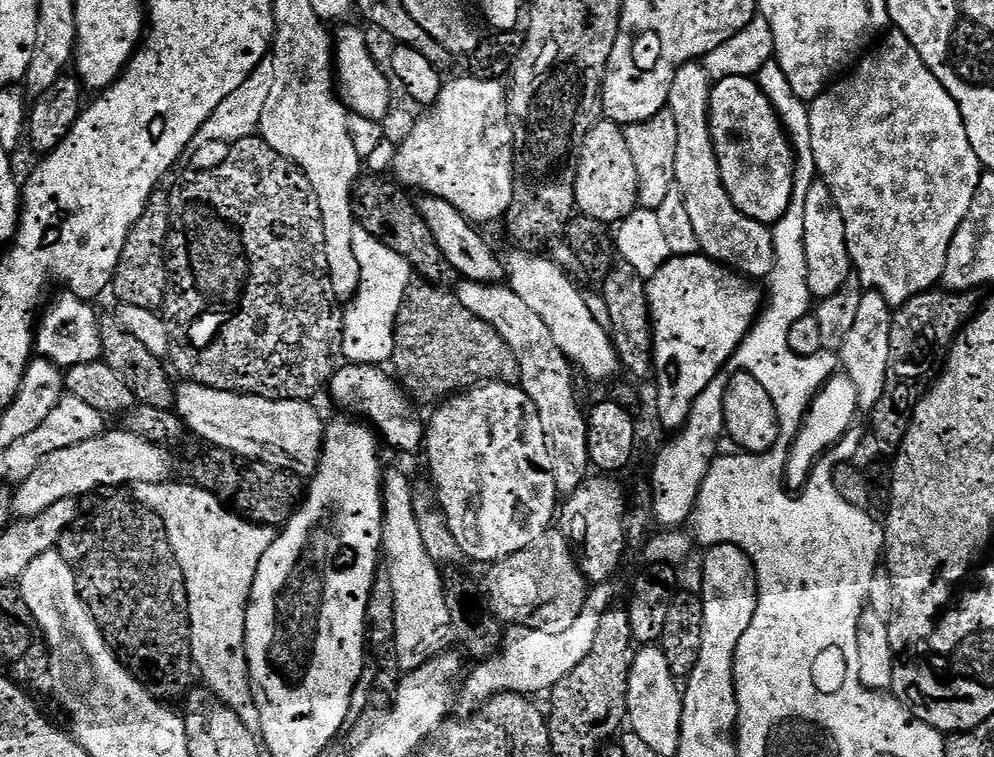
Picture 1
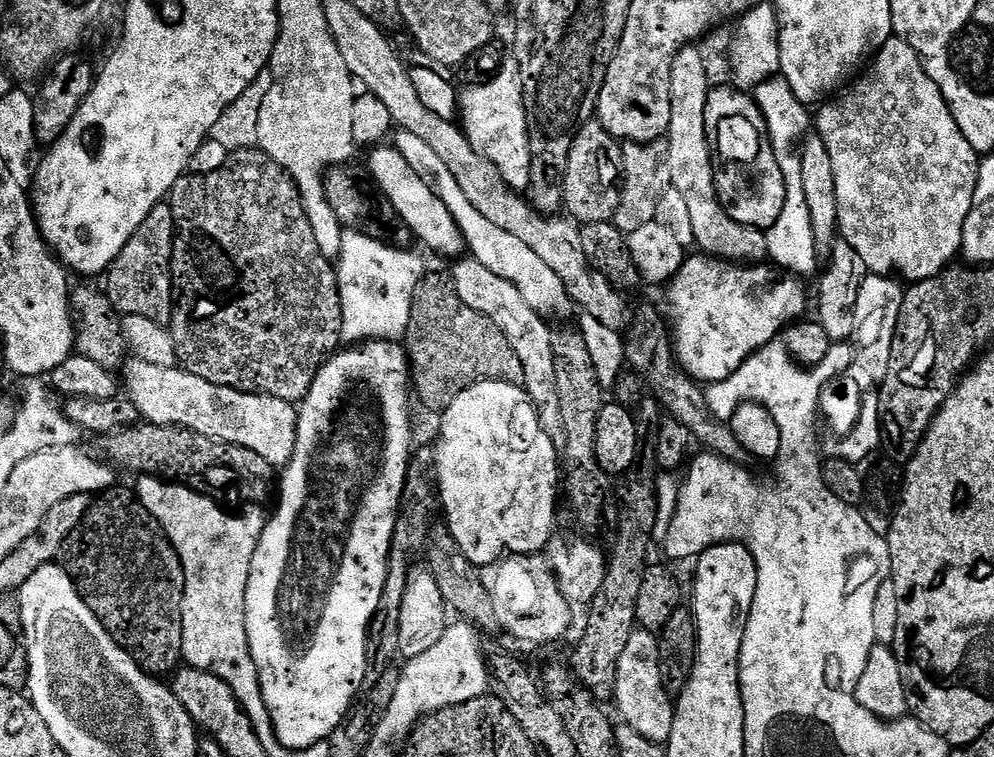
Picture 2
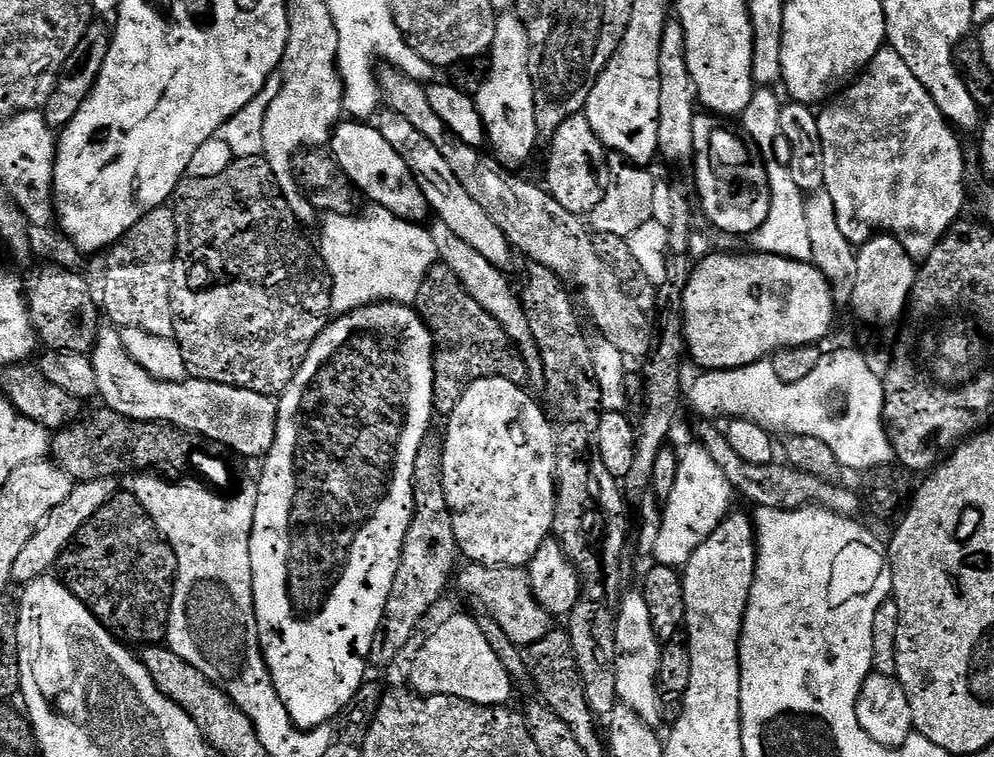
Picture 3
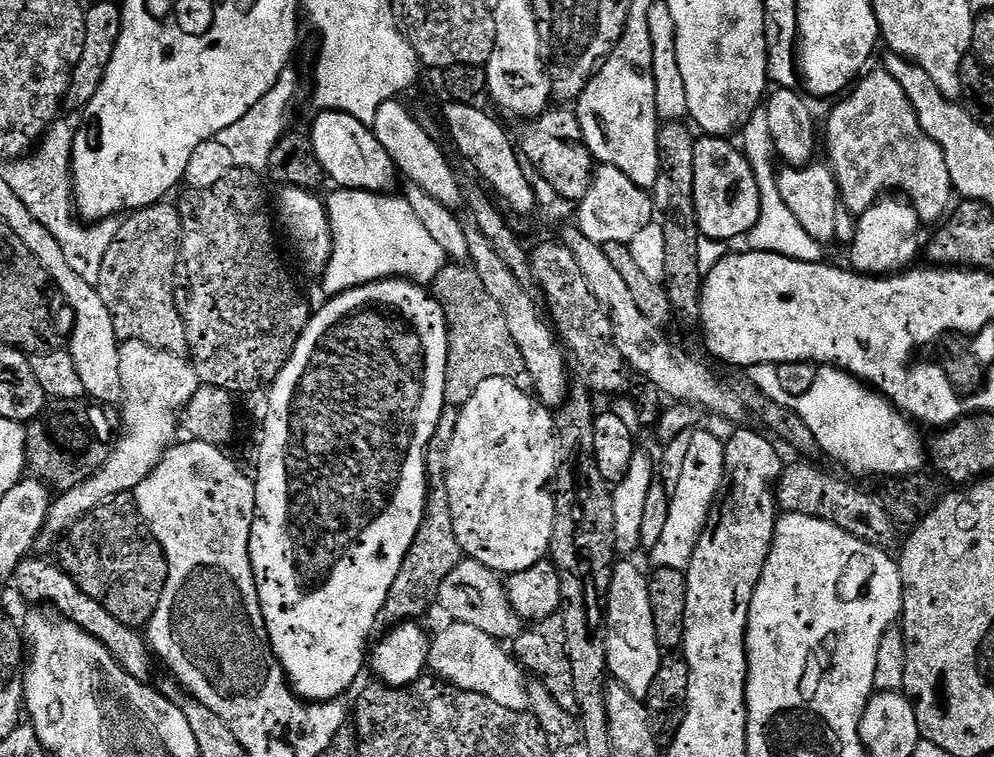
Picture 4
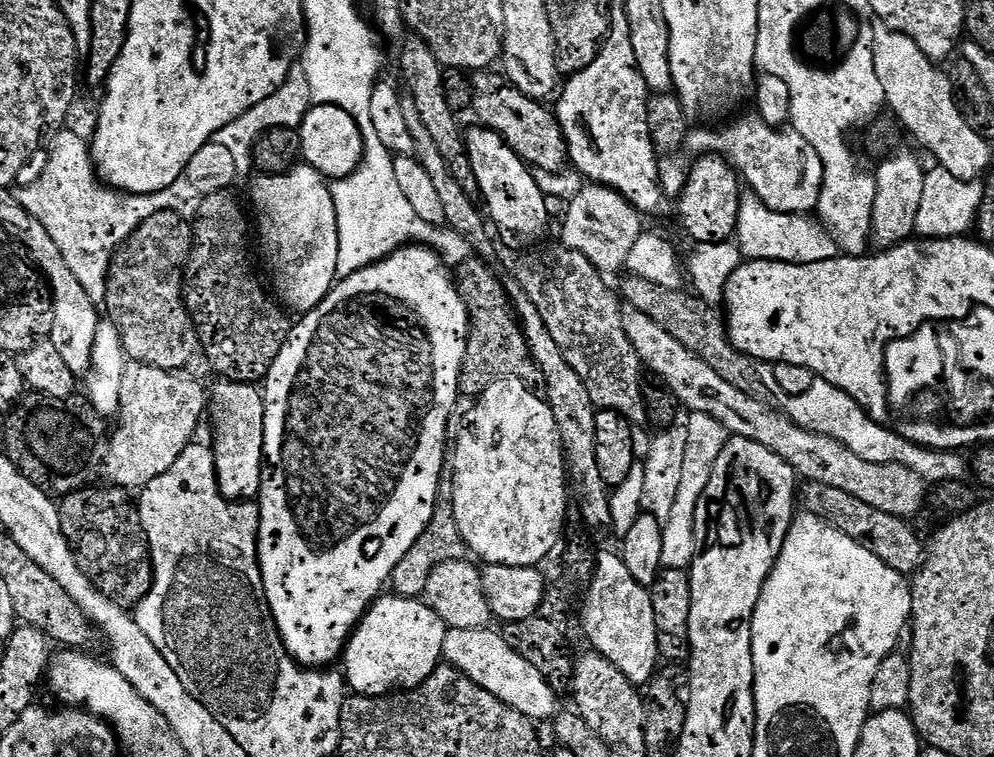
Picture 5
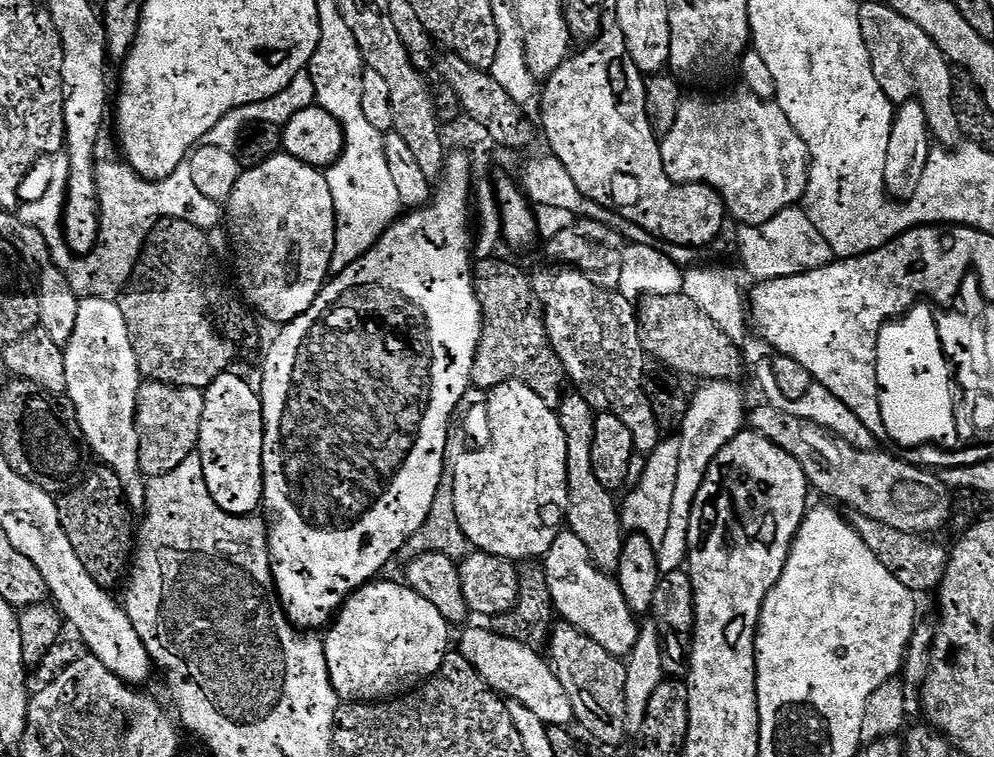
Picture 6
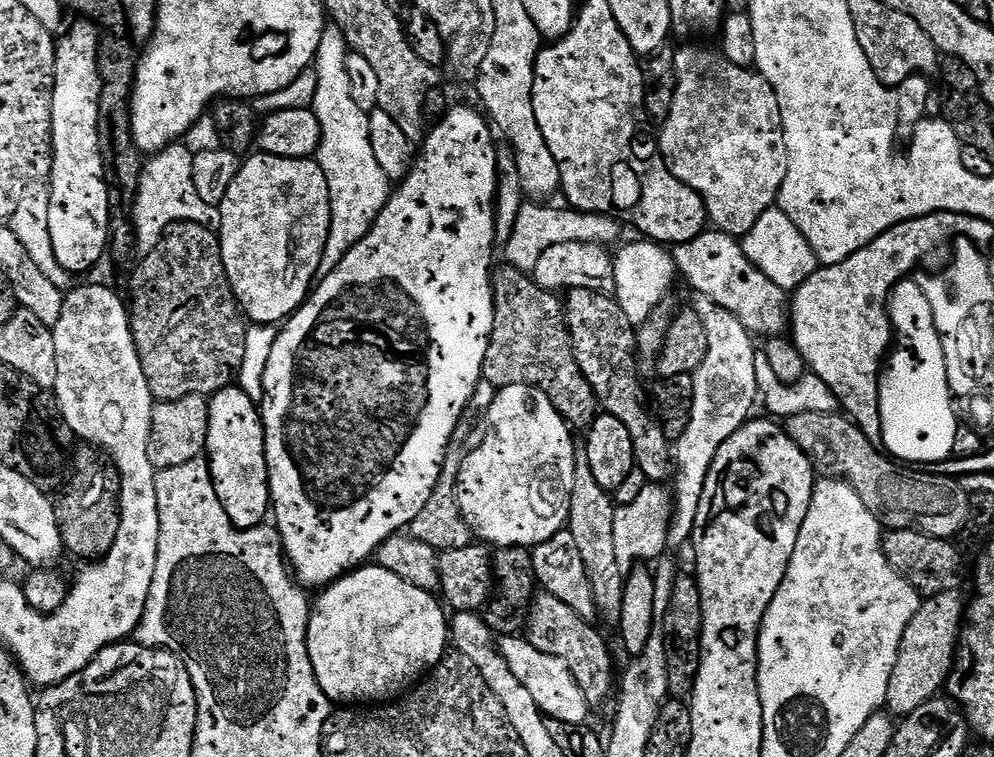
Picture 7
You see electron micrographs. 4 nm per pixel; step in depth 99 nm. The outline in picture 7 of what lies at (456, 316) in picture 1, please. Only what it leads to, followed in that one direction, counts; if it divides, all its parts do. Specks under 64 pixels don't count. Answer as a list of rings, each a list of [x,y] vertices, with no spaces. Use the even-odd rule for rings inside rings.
[[[511,266],[497,267],[492,274],[492,293],[494,294],[494,326],[486,346],[483,379],[502,389],[506,386],[530,386],[542,390],[546,398],[558,410],[562,419],[568,421],[573,429],[587,429],[598,415],[596,395],[580,372],[578,358],[572,349],[572,339],[568,333],[568,321],[559,295],[537,286],[531,275]]]

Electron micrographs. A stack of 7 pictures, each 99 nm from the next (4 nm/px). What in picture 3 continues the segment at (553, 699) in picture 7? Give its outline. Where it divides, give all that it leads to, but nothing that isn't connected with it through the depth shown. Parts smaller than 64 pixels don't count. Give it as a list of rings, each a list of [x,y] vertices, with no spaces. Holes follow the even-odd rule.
[[[452,616],[432,632],[432,637],[421,646],[412,660],[408,676],[412,691],[421,696],[453,696],[475,704],[504,706],[512,696],[514,681],[506,666],[498,662],[498,654],[490,650],[486,634],[479,623],[468,616]]]

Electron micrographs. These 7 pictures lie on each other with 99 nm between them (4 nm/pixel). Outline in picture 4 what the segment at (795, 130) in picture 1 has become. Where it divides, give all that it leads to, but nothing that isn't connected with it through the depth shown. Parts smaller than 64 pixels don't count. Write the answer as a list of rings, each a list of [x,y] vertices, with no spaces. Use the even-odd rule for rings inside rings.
[[[757,110],[748,119],[748,123],[742,129],[743,136],[742,151],[754,170],[758,182],[758,194],[760,195],[760,217],[747,234],[747,247],[753,252],[782,254],[786,258],[794,258],[798,262],[821,263],[825,259],[825,245],[818,243],[810,234],[806,234],[806,230],[802,230],[802,222],[798,222],[798,218],[794,218],[790,206],[786,206],[786,202],[778,190],[778,182],[776,181],[778,168],[777,165],[772,165],[772,160],[777,159],[776,149],[772,147],[770,122],[766,122],[766,114],[763,110]]]

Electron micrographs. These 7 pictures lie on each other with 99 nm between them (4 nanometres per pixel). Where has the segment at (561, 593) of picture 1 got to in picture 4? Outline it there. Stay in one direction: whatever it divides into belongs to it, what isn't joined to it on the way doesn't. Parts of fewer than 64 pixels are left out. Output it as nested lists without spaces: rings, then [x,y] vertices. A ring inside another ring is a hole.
[[[461,559],[450,574],[446,574],[446,582],[442,582],[438,597],[438,608],[449,617],[449,621],[474,626],[482,630],[482,634],[490,634],[501,642],[511,642],[520,635],[522,621],[520,615],[510,606],[508,590],[501,573],[482,566],[477,560]]]

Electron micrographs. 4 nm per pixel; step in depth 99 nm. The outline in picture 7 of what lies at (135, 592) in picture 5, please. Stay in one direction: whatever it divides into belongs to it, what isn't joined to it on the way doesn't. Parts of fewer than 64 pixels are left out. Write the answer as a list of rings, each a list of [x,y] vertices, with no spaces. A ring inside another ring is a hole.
[[[95,446],[80,447],[75,449],[70,464],[72,477],[59,493],[60,501],[57,499],[54,504],[56,525],[60,527],[60,537],[69,553],[72,551],[74,555],[81,556],[84,562],[95,562],[107,554],[110,546],[114,546],[114,538],[118,538],[120,473],[107,452]]]

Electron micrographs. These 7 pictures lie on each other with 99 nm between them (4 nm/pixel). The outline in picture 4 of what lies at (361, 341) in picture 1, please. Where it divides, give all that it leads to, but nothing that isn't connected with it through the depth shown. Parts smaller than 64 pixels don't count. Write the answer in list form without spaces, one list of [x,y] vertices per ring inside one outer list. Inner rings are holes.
[[[341,188],[332,190],[326,196],[328,221],[332,227],[332,253],[330,262],[324,267],[322,281],[324,280],[325,297],[340,296],[346,290],[354,290],[358,286],[377,284],[379,280],[403,278],[411,280],[421,286],[431,285],[450,257],[438,246],[435,238],[422,226],[422,218],[414,215],[410,202],[403,195],[385,194],[383,192],[357,192],[354,188]]]

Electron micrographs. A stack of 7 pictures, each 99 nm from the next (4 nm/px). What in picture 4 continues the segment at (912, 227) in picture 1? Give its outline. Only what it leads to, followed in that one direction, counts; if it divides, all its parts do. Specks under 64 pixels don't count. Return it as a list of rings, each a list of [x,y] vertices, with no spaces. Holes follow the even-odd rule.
[[[883,70],[871,72],[869,71],[843,99],[836,102],[841,104],[834,105],[832,113],[828,116],[826,160],[836,178],[839,199],[849,213],[859,214],[881,199],[887,193],[884,192],[887,188],[901,188],[905,192],[901,193],[907,197],[925,225],[932,224],[935,220],[943,221],[953,203],[952,196],[954,197],[950,170],[946,170],[946,154],[942,154],[938,142],[934,142],[934,138],[930,138],[926,130],[922,130],[918,114],[914,114],[914,106],[910,106],[910,98],[906,98],[906,90],[902,90],[898,78]]]

